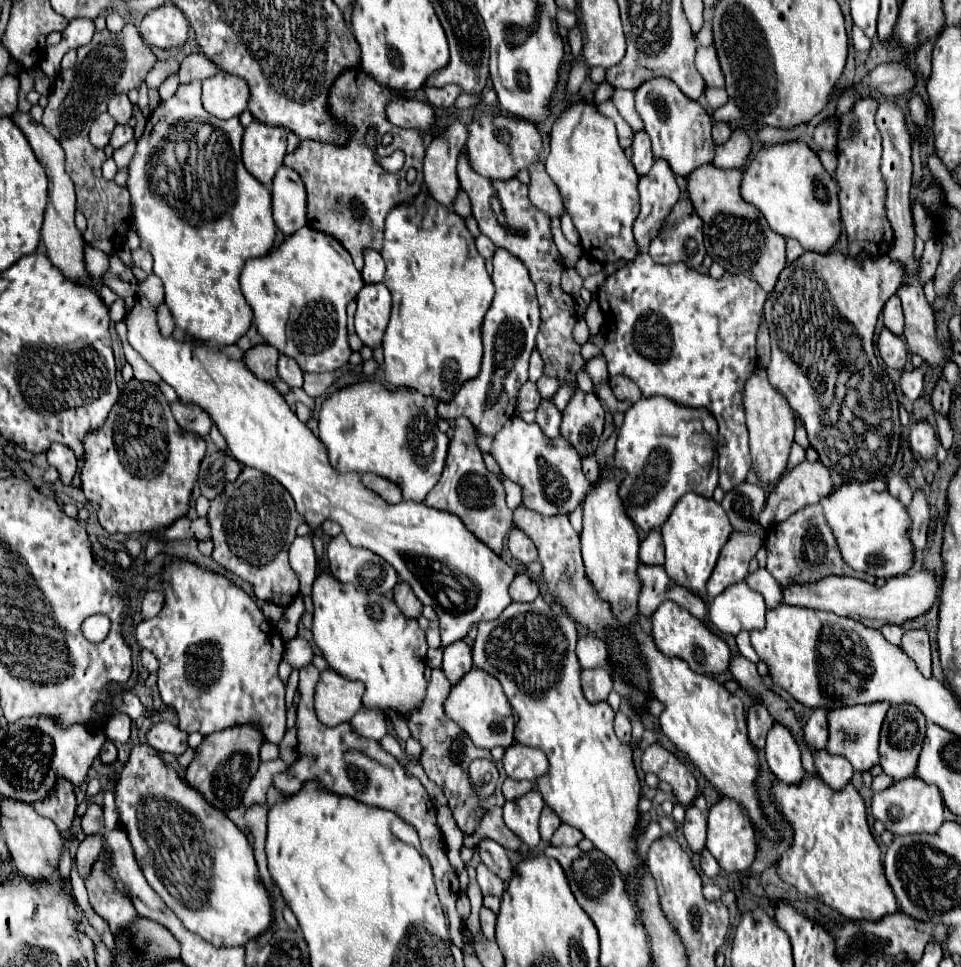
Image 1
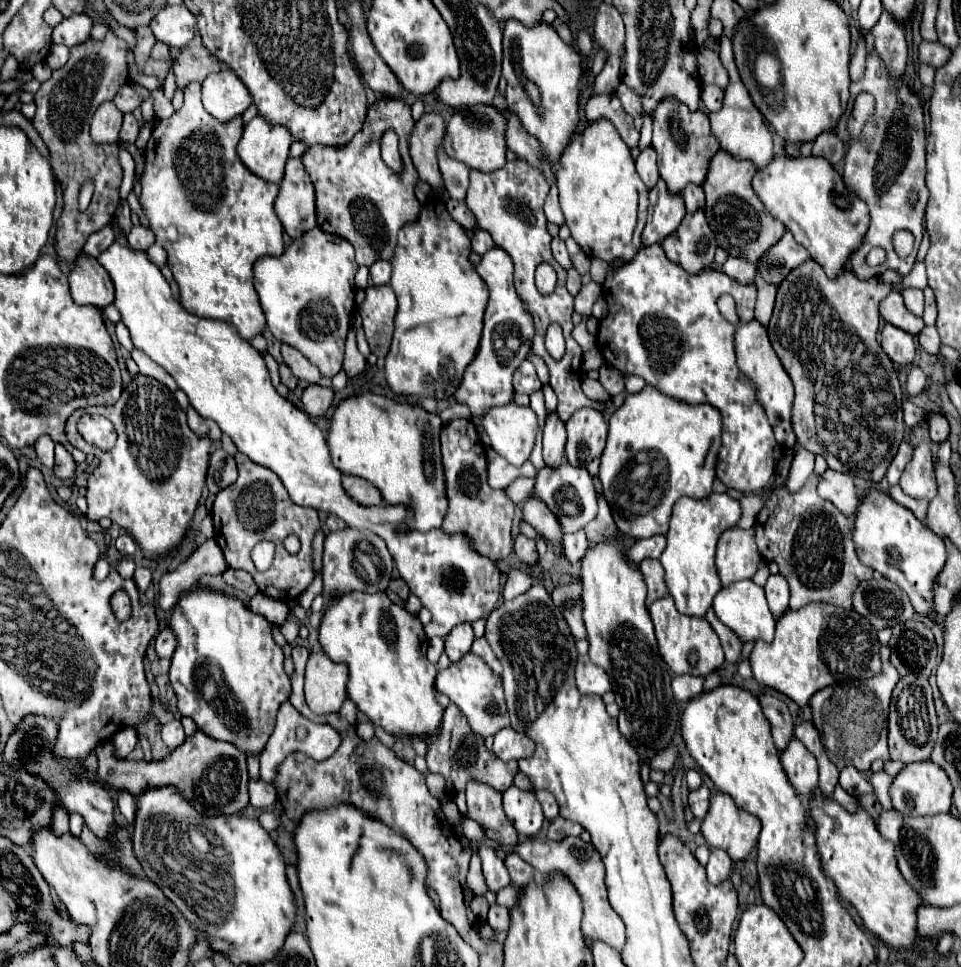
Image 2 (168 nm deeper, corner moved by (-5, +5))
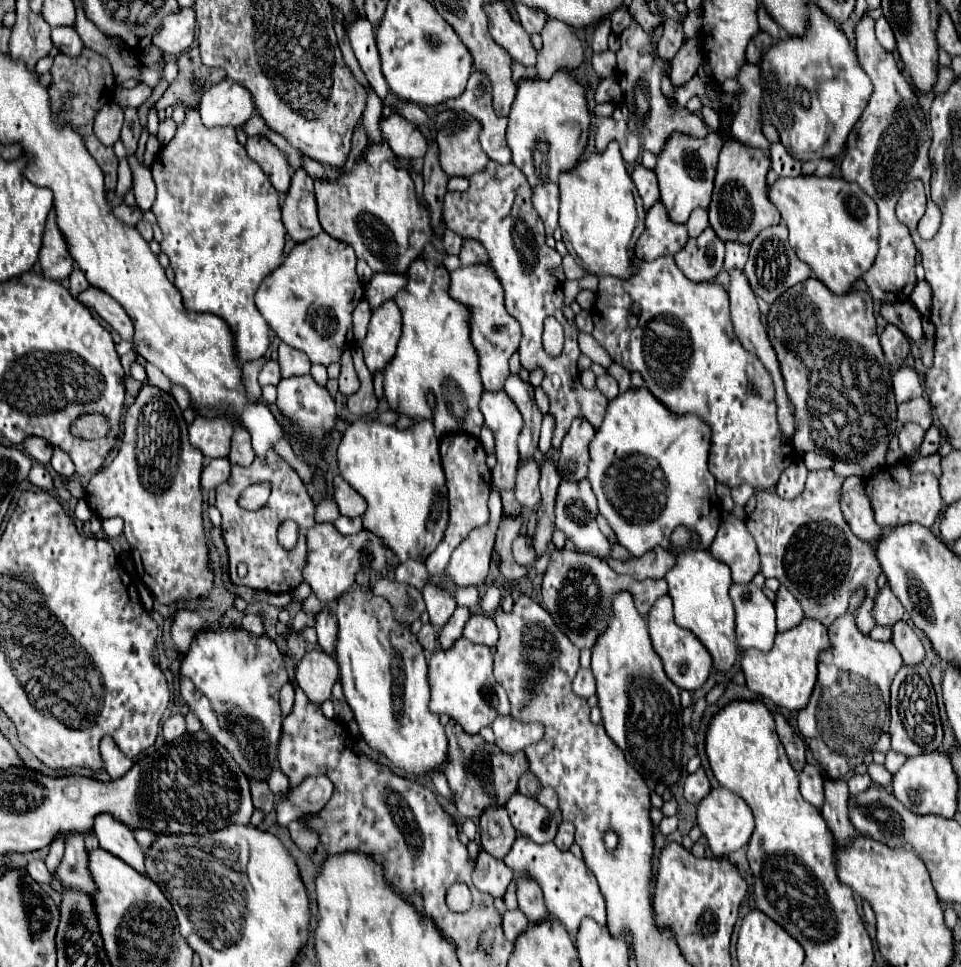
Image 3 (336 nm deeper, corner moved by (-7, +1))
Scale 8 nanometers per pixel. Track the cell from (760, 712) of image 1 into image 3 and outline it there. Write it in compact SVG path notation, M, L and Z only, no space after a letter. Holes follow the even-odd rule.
M774 713L774 721L776 721L776 733L786 749L786 755L790 759L790 765L800 771L806 765L806 755L804 755L804 739L788 725L788 721L784 719L782 713Z

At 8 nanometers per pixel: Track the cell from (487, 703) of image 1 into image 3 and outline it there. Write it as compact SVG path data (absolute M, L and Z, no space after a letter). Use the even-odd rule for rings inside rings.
M466 637L458 639L450 651L436 651L428 663L430 673L430 711L450 715L466 733L476 735L482 727L490 727L498 717L510 713L506 691L492 677L492 653L484 645L476 645Z

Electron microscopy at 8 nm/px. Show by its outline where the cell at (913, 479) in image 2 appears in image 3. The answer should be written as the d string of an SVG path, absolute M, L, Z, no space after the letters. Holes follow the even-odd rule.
M908 423L908 425L902 427L898 439L900 439L900 447L902 447L906 457L914 455L920 449L920 445L924 441L924 435L926 435L926 431L922 427L914 425L914 423Z

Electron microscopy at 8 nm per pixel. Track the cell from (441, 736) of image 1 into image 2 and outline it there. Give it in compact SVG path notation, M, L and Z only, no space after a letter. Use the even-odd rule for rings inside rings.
M448 707L444 711L444 719L442 719L442 731L438 737L430 739L428 741L428 755L426 755L426 761L428 761L428 767L430 771L436 771L444 777L444 783L446 783L446 793L456 801L460 813L466 813L466 799L464 799L464 789L466 789L466 783L476 779L476 781L482 781L490 787L494 787L496 791L506 791L516 773L518 773L518 763L516 761L508 761L504 763L502 759L498 759L492 751L486 749L484 745L484 739L480 735L476 735L464 715L460 715L460 709L458 707Z

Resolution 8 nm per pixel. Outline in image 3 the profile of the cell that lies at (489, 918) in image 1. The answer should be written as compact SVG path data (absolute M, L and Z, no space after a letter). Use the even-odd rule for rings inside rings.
M506 911L502 915L502 929L508 941L514 941L524 929L528 927L528 919L526 915L522 915L522 911Z

